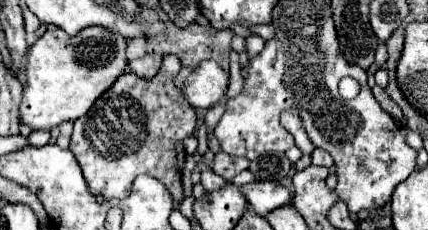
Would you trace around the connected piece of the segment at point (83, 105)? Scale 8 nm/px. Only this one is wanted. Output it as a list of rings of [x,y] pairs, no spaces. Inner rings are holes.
[[[59,27],[47,31],[29,51],[27,51],[27,87],[23,89],[21,101],[21,121],[31,129],[53,129],[63,121],[75,121],[89,111],[89,107],[117,81],[127,67],[127,39],[117,31],[105,27],[85,27],[77,35],[67,35]]]

